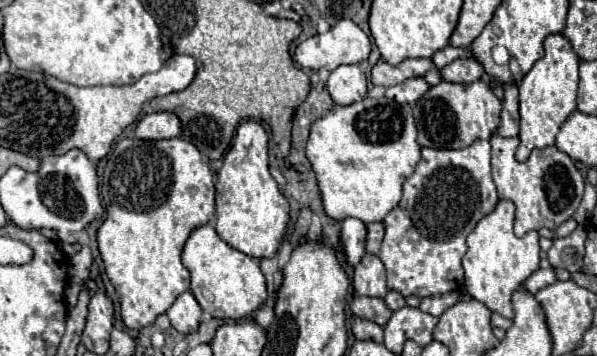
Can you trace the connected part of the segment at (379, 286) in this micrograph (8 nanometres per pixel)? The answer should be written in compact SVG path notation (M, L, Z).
M364 255L362 261L354 267L352 275L352 287L358 295L366 297L380 297L384 299L388 289L386 289L386 271L382 261L376 255Z

